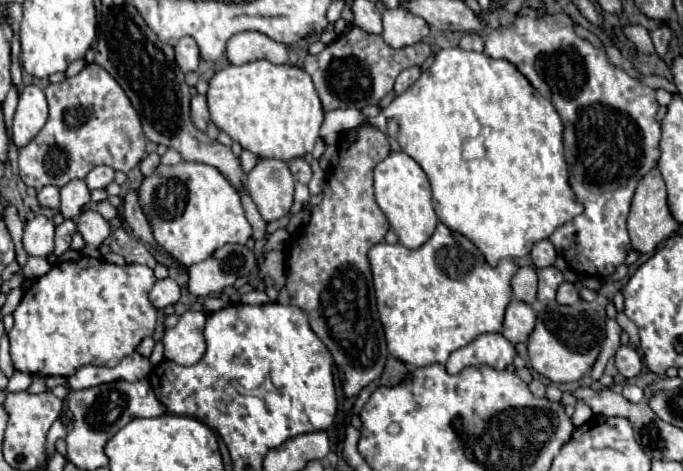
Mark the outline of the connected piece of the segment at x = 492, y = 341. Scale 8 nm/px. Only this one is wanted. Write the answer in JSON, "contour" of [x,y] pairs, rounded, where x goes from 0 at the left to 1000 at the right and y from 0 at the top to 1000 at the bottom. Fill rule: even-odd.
{"contour":[[[704,709],[681,739],[666,743],[654,764],[654,790],[669,794],[681,777],[713,773],[728,786],[739,786],[754,760],[754,735],[736,718],[736,709]]]}

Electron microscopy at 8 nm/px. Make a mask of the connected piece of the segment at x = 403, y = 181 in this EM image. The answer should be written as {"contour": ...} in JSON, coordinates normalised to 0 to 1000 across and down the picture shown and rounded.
{"contour":[[[572,323],[549,352],[549,425],[567,459],[572,484],[596,527],[613,527],[625,514],[640,480],[640,459],[631,433],[631,399],[619,357],[593,323]]]}

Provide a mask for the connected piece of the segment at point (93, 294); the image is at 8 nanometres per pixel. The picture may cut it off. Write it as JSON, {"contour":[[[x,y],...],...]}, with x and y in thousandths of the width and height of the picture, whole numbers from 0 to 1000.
{"contour":[[[119,544],[116,552],[98,552],[98,556],[86,556],[86,561],[78,561],[78,569],[54,590],[45,611],[37,616],[34,624],[34,637],[31,645],[25,650],[25,658],[19,662],[19,675],[22,675],[22,688],[19,696],[13,701],[13,730],[16,730],[16,760],[19,760],[19,773],[22,773],[22,786],[28,790],[40,790],[40,794],[60,794],[60,798],[104,798],[110,794],[116,781],[127,777],[127,773],[136,773],[136,777],[171,777],[186,752],[195,752],[198,739],[206,730],[209,718],[215,713],[224,713],[227,705],[227,688],[230,688],[230,658],[224,654],[224,645],[218,641],[215,624],[218,616],[224,611],[227,603],[227,582],[218,565],[206,565],[206,561],[183,561],[183,565],[171,565],[171,561],[163,561],[157,552],[148,552],[148,548],[127,548],[127,544]]]}

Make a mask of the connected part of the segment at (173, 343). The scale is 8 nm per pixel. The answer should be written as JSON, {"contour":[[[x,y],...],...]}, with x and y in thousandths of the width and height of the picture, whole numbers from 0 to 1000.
{"contour":[[[274,658],[256,696],[242,701],[239,735],[242,735],[242,760],[253,764],[256,773],[286,773],[300,752],[300,718],[297,718],[297,692],[303,671],[297,662]]]}

